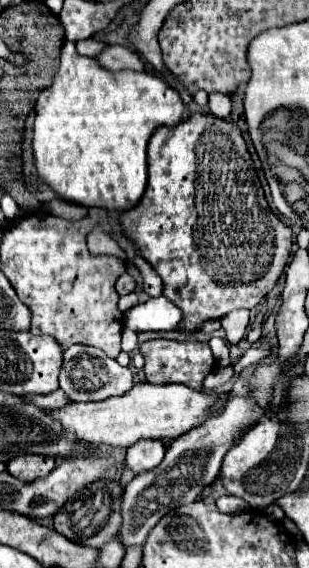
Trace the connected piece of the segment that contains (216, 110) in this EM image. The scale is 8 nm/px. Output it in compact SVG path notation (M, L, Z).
M211 93L209 95L209 111L215 117L229 119L229 113L231 113L231 99L229 99L229 95L225 95L225 93Z

